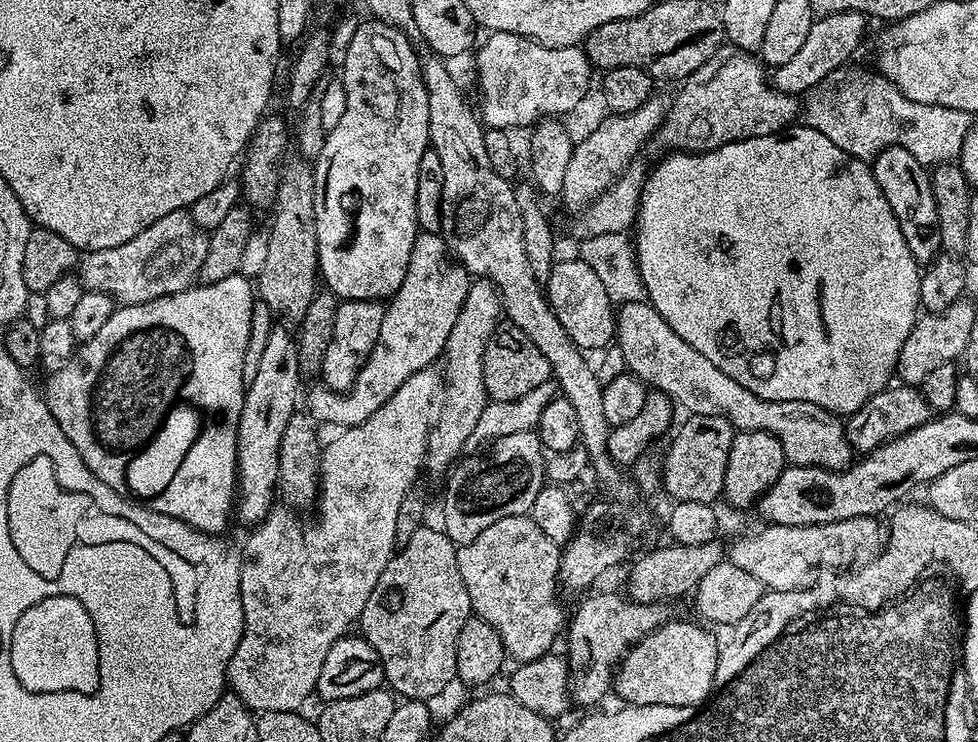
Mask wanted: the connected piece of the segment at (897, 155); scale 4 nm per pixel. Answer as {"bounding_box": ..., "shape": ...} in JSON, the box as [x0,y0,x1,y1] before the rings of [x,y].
{"bounding_box":[870,146,941,266],"shape":[[[902,146],[884,148],[871,161],[870,167],[878,186],[884,195],[884,201],[890,202],[892,217],[898,218],[900,236],[906,238],[910,254],[914,254],[916,263],[927,266],[941,255],[940,235],[938,234],[938,206],[934,206],[934,190],[929,169]]]}

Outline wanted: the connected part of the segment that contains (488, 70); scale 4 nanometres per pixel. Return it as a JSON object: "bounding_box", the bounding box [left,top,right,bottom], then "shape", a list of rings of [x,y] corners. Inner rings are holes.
{"bounding_box":[476,31,593,130],"shape":[[[498,31],[489,33],[486,40],[479,45],[476,56],[476,72],[478,74],[478,88],[482,96],[481,108],[478,108],[483,123],[488,128],[503,128],[513,130],[518,126],[529,127],[539,119],[553,116],[565,116],[592,86],[593,65],[585,55],[583,47],[544,47],[534,43],[532,39],[518,34]]]}

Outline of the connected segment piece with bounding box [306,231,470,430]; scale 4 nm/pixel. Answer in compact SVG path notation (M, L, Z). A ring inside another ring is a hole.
M421 231L414 250L410 250L406 278L402 278L402 286L387 301L378 342L358 372L358 378L347 392L335 392L323 386L310 389L307 415L321 425L337 424L335 427L340 430L366 422L402 382L415 372L433 367L443 357L446 338L450 338L450 330L454 330L454 322L458 322L469 283L468 271L446 255L443 236Z

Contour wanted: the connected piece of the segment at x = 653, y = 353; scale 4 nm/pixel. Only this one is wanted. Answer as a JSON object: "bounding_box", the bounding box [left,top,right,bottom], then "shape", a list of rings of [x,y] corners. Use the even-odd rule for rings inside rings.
{"bounding_box":[616,302,854,470],"shape":[[[624,302],[616,312],[616,339],[620,344],[620,356],[624,359],[623,367],[632,375],[643,380],[649,389],[666,394],[672,399],[673,405],[685,408],[685,413],[691,415],[720,415],[727,418],[736,432],[769,432],[782,442],[784,459],[789,465],[814,466],[840,470],[848,467],[854,460],[854,449],[848,440],[845,425],[833,413],[827,412],[822,406],[814,406],[814,402],[798,402],[797,400],[767,400],[758,398],[746,386],[738,386],[730,374],[722,374],[706,354],[698,354],[690,342],[678,338],[674,330],[647,302]]]}

